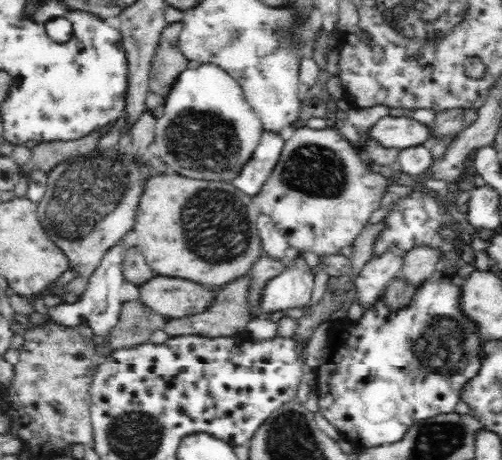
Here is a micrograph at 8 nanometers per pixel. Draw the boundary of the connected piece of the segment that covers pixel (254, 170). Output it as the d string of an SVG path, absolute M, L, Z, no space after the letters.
M264 131L252 155L231 179L231 184L254 197L262 189L278 163L284 142L285 135Z

